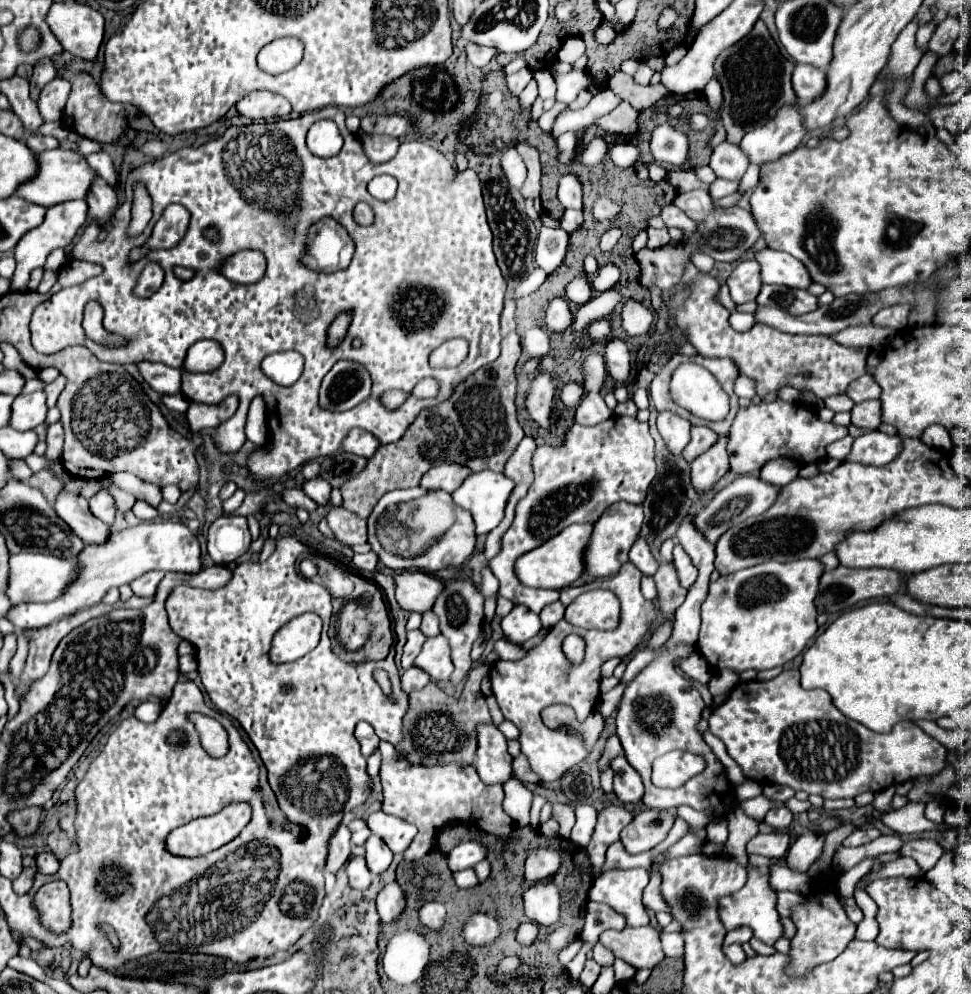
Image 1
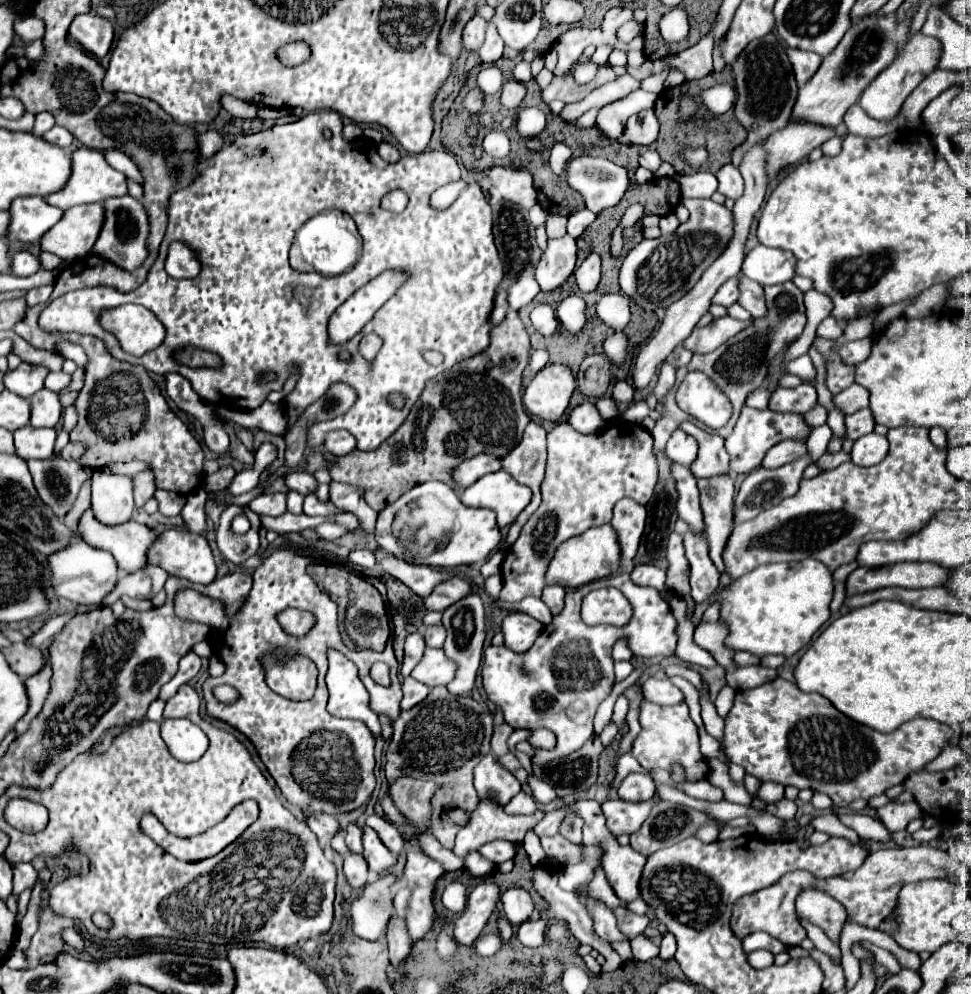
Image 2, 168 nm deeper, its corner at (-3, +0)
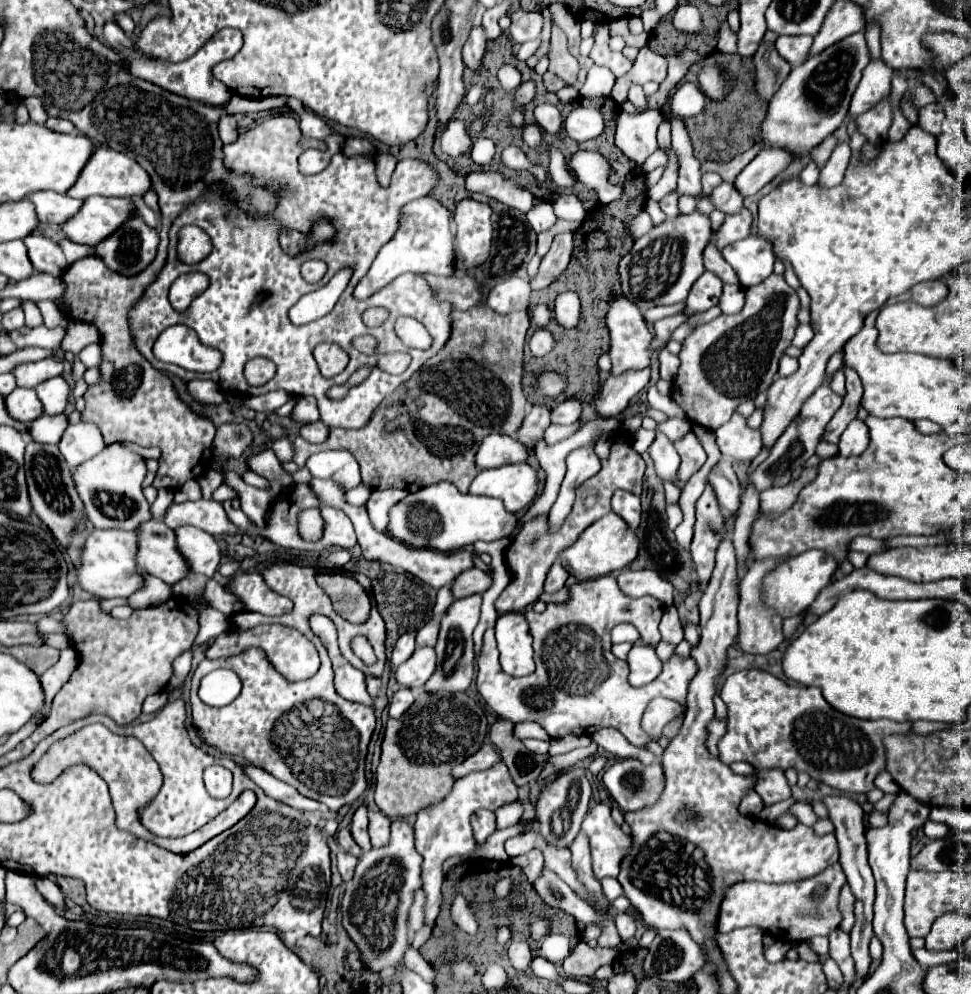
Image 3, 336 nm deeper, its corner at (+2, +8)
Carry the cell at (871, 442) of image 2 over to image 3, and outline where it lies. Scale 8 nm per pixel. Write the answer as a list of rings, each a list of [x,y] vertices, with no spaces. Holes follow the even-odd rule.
[[[855,420],[849,424],[849,428],[843,432],[839,440],[839,454],[841,456],[859,456],[867,450],[871,438],[869,428],[863,420]]]

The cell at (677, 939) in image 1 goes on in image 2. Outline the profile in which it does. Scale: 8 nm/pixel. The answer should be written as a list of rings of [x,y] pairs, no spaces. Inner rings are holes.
[[[668,932],[664,938],[662,938],[662,944],[660,944],[660,958],[662,960],[672,960],[674,958],[674,952],[676,952],[676,940],[674,936]]]

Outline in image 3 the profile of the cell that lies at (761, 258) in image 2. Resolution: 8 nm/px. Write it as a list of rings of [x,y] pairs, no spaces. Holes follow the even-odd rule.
[[[749,236],[741,242],[735,242],[727,246],[721,254],[737,272],[743,288],[763,282],[773,272],[775,256],[771,244],[757,236]]]

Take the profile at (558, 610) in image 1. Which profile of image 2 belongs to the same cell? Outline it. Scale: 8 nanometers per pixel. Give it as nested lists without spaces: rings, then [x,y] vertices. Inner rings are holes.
[[[552,584],[552,586],[544,588],[542,600],[550,608],[552,614],[558,614],[558,610],[564,608],[564,594],[566,594],[566,588],[560,584]]]

